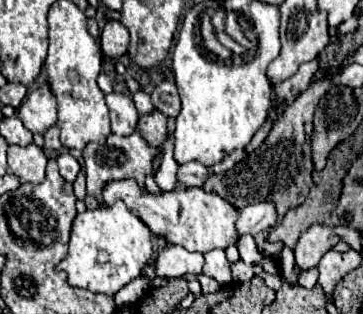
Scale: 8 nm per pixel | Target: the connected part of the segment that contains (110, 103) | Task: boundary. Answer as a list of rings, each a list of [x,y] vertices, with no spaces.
[[[123,93],[105,95],[105,103],[111,111],[111,131],[115,135],[131,135],[137,129],[139,113],[131,97]]]

